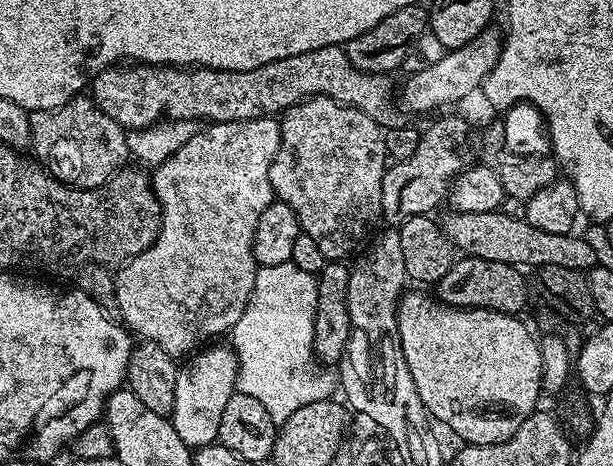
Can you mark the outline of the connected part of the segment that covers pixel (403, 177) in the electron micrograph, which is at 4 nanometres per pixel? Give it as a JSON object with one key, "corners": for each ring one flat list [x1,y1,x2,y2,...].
{"corners":[[441,117,438,121,433,121,429,126,424,127,419,139,415,155,408,156,402,161,393,161,386,168,382,179,382,218,389,220,388,224,393,227,400,227,405,221,413,216,423,216,432,214,433,208,440,201,446,200,449,187,453,183,453,178,458,177,465,169,469,168,474,160,472,153,473,145,469,142,469,125,461,117]]}

